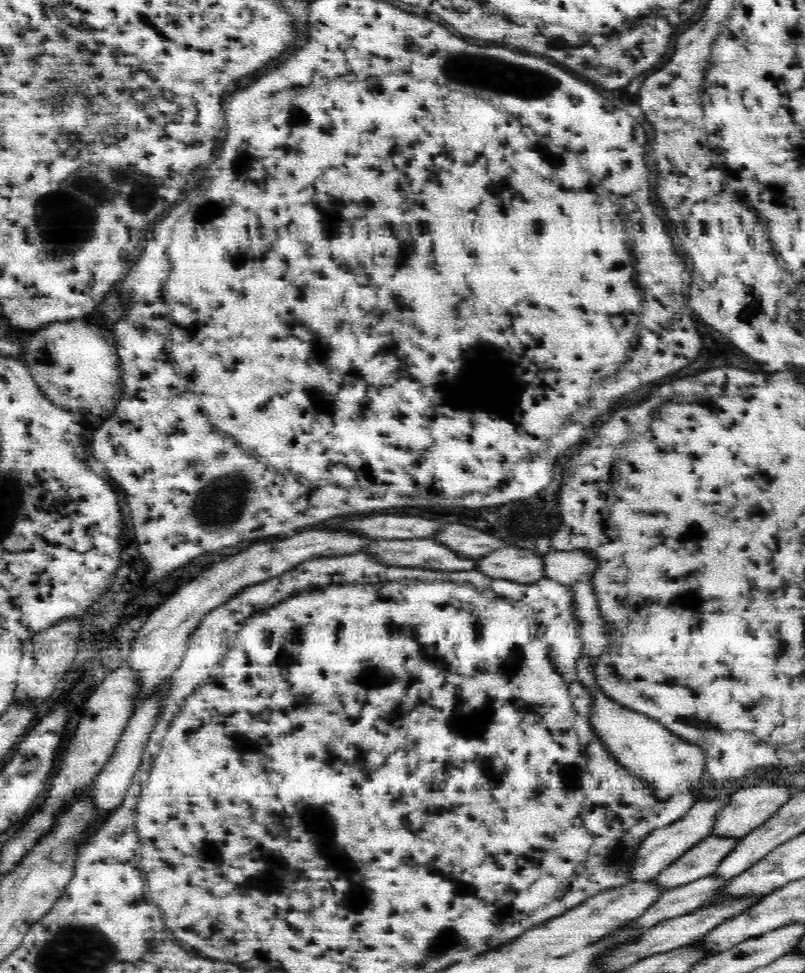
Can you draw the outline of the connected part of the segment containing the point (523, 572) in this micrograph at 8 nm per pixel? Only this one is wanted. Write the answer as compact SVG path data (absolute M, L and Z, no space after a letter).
M502 548L490 552L480 558L478 570L488 577L514 582L536 582L545 577L543 556L522 548Z

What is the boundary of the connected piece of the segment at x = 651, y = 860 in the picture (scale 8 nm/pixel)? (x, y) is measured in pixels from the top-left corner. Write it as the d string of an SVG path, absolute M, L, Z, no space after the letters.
M706 798L694 803L691 810L684 814L678 821L674 821L672 825L666 828L653 830L639 844L638 852L636 852L635 862L632 864L632 874L630 880L645 881L651 880L662 870L666 870L687 850L690 850L696 843L703 841L709 837L715 828L715 821L718 814L727 806L726 800L722 798Z

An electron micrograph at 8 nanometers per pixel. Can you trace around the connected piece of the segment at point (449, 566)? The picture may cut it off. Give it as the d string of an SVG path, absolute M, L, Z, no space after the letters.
M378 540L368 550L386 564L398 566L418 566L428 570L472 570L476 562L454 554L440 542L434 540Z

